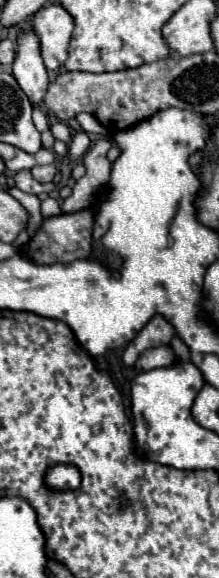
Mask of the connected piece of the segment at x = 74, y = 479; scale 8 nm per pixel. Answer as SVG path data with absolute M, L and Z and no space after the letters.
M56 465L48 469L46 483L52 489L76 489L80 485L80 473L72 465Z

